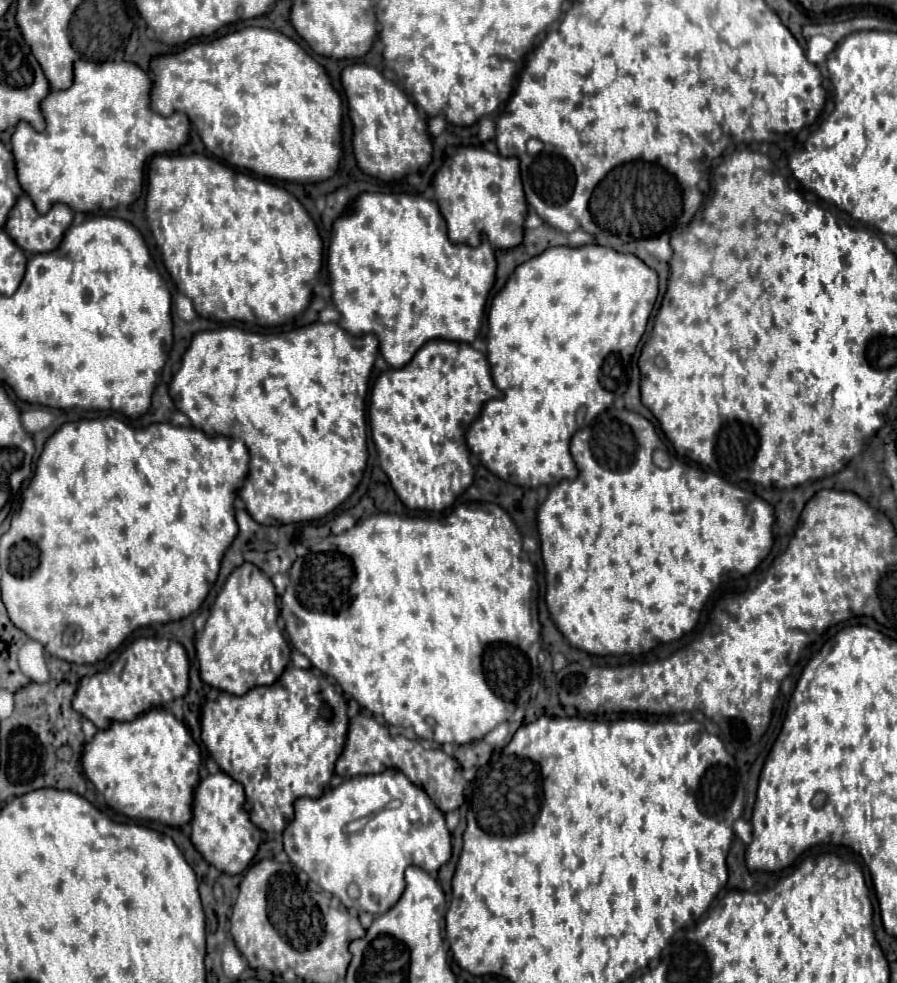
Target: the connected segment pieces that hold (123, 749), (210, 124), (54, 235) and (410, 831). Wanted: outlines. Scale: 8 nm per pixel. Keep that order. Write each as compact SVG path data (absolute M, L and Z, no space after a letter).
M153 708L131 722L113 722L83 748L83 770L105 802L129 816L179 828L193 818L201 752L189 730L167 708Z
M241 28L241 30L229 32L229 34L213 40L213 42L197 42L197 44L185 48L179 54L155 58L151 62L151 74L153 74L153 110L157 110L161 116L171 116L173 112L187 114L191 124L197 128L203 144L209 148L209 152L215 158L219 158L219 160L223 160L223 162L227 162L235 168L243 168L243 170L249 170L257 176L271 178L271 180L281 180L281 182L315 184L315 182L323 182L323 180L329 180L331 176L335 176L335 172L339 168L339 162L343 158L343 148L341 148L343 104L341 104L341 96L333 88L327 70L319 62L315 62L297 42L293 42L285 34L281 34L277 30L267 30L267 28Z
M23 194L13 206L5 232L27 254L45 254L57 250L67 228L73 224L73 212L65 204L55 204L45 216L41 216L33 200Z
M421 788L405 790L405 802L395 802L385 806L381 814L371 814L363 832L345 836L343 828L345 826L329 826L325 796L317 800L299 798L295 802L295 818L285 830L285 852L309 880L337 896L347 908L351 908L347 888L355 884L359 888L359 898L355 900L357 910L373 916L385 914L397 904L397 898L401 898L405 890L403 874L409 866L437 872L451 858L451 834L445 826L445 816Z

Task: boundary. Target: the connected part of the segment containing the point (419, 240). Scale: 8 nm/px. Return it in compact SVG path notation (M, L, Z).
M359 194L353 202L353 216L337 218L329 246L329 276L333 304L341 312L339 326L351 336L375 334L383 358L393 366L407 366L413 354L429 340L453 340L471 344L481 330L491 288L495 286L497 260L493 246L483 240L477 248L451 244L439 206L423 196L407 194Z

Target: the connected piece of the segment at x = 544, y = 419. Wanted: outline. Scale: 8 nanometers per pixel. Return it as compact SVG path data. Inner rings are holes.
M587 244L587 246L581 246L581 248L555 246L555 248L549 248L535 258L523 262L521 266L517 266L517 270L507 280L505 288L493 298L491 310L489 310L489 316L487 316L487 322L489 322L489 334L487 334L489 354L487 354L487 358L489 358L489 364L491 364L495 386L503 392L503 398L489 400L483 406L479 420L475 420L471 424L471 428L467 430L467 446L483 462L483 466L489 468L495 476L499 476L507 482L513 482L517 486L525 486L525 488L537 488L541 484L553 486L553 484L559 484L561 480L577 478L579 470L577 470L577 466L571 458L571 452L569 452L571 436L579 430L577 412L579 412L579 408L585 408L585 414L591 414L591 422L593 422L599 414L603 414L609 406L613 406L617 394L623 394L625 384L627 384L625 368L629 366L631 356L635 354L637 344L641 342L641 336L643 336L647 320L653 312L657 294L659 294L659 278L657 278L655 270L651 270L635 254L621 254L621 252L615 252L615 250L605 248L605 246L595 246L595 244Z

